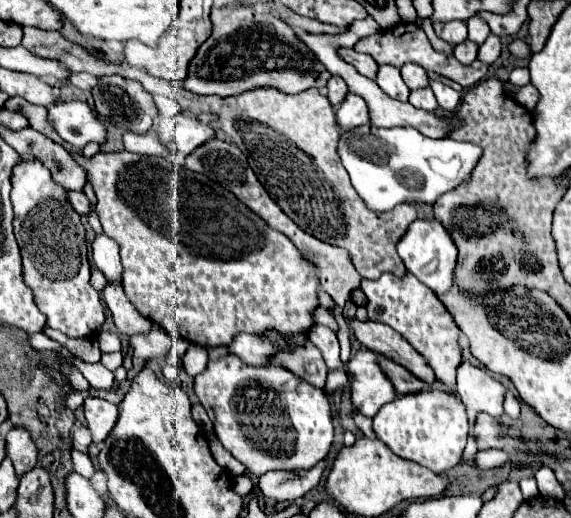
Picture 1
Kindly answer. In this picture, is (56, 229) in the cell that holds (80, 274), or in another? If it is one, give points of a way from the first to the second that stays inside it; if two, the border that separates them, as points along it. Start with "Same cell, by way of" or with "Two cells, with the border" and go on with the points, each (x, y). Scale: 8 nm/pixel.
Same cell, by way of (81, 274), (83, 271), (82, 248), (64, 241)

